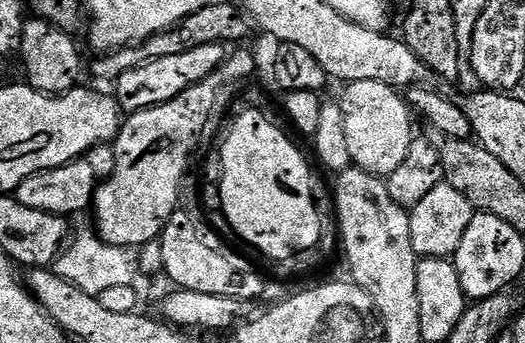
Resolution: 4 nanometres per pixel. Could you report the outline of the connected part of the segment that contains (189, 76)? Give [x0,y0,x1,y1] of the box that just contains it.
[113,45,229,114]

